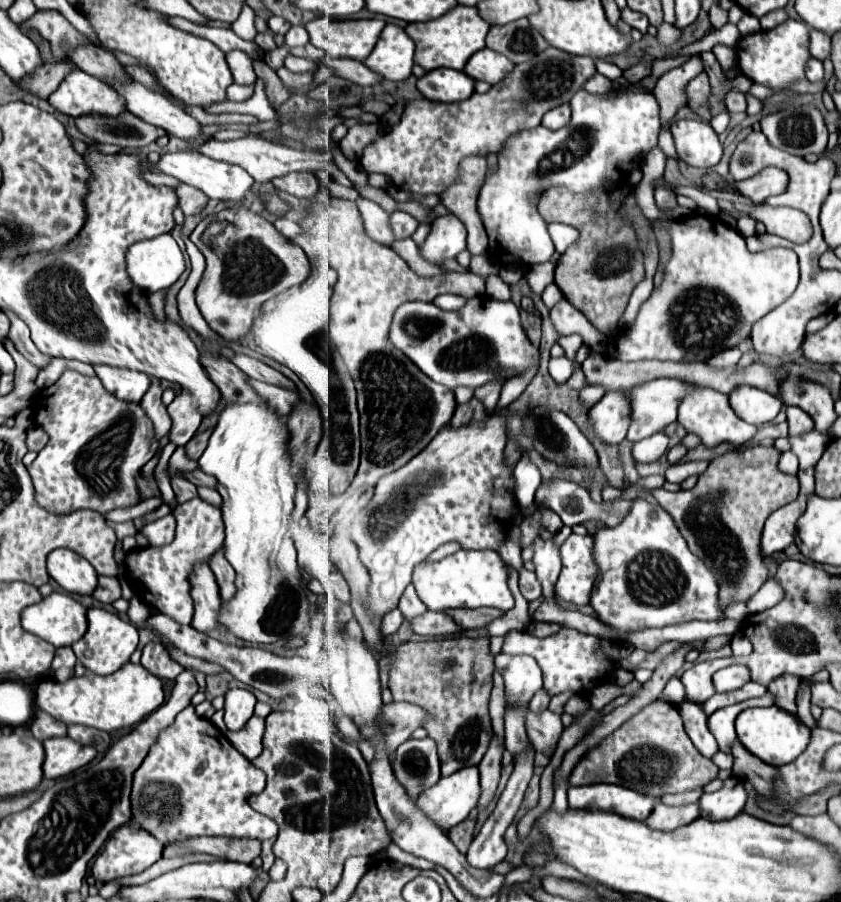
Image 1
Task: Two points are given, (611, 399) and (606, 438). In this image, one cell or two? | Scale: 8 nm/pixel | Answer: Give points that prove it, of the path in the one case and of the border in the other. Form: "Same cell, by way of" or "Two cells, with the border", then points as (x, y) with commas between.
Same cell, by way of (617, 409)

